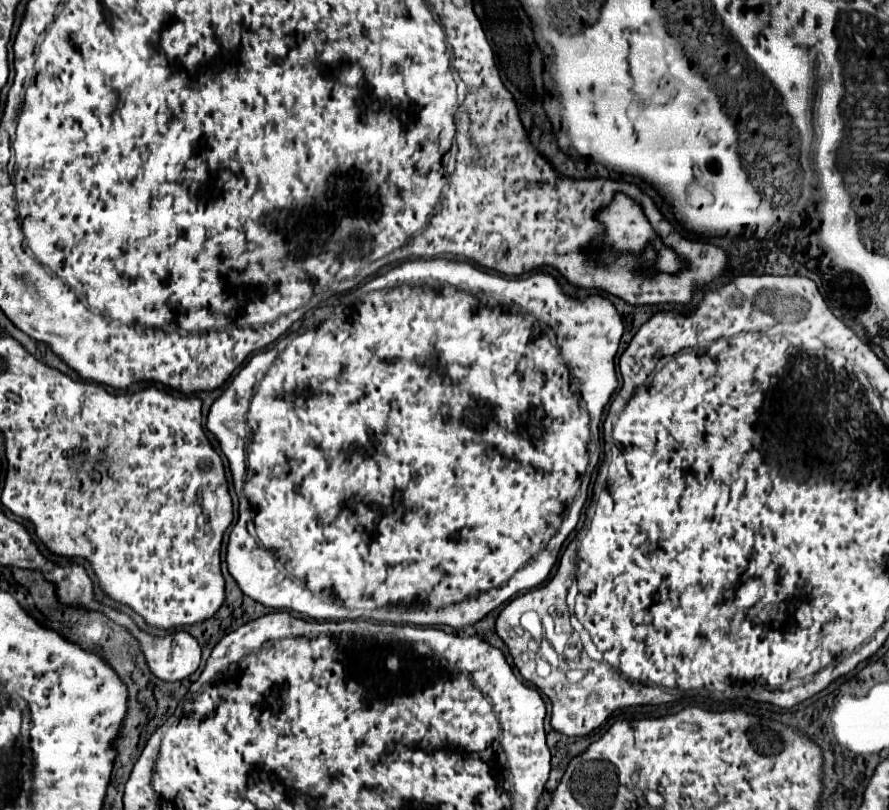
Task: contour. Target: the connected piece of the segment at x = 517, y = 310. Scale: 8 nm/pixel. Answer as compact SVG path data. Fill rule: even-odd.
M445 258L416 259L392 266L389 272L376 275L367 280L363 286L353 288L347 294L343 294L339 298L337 308L329 308L321 320L315 320L313 322L313 328L311 330L299 334L297 338L291 338L291 334L289 334L287 340L285 340L285 344L283 344L283 340L279 340L275 344L275 348L271 348L267 352L255 354L239 370L239 374L231 380L231 384L213 402L213 406L209 410L207 428L217 436L219 444L221 444L221 450L223 450L225 458L229 460L229 470L231 470L231 476L233 476L233 486L235 486L235 492L239 496L239 520L233 526L233 532L229 536L227 568L229 568L231 576L235 578L235 582L239 584L241 592L245 596L253 598L255 602L263 604L263 606L277 608L277 610L293 610L293 612L303 614L303 616L307 616L311 620L359 620L359 618L365 618L365 620L389 622L389 624L421 624L421 626L445 624L445 626L451 626L451 628L463 628L463 626L475 624L477 620L481 620L483 616L487 616L491 610L495 610L497 606L501 606L503 602L507 602L515 594L525 592L525 590L531 590L531 588L543 584L547 580L551 568L557 562L557 556L561 552L563 542L575 530L575 526L579 522L579 516L581 516L581 508L585 504L585 496L583 496L581 490L583 490L583 484L585 484L583 478L585 478L587 466L589 466L591 422L599 422L605 404L609 402L611 394L617 388L613 360L615 360L615 354L619 350L621 334L623 334L623 320L621 320L619 312L615 310L615 306L613 306L613 302L609 298L599 296L599 294L587 296L585 300L571 298L571 296L567 296L561 290L561 284L557 282L557 278L553 278L551 274L543 271L531 273L526 277L520 276L518 278L507 279L497 276L497 274L491 274L491 272L485 272L485 270L473 266L473 264L467 264L467 262L457 262L457 260L448 260Z

